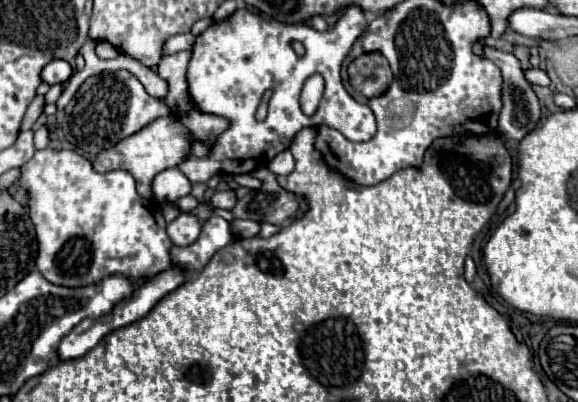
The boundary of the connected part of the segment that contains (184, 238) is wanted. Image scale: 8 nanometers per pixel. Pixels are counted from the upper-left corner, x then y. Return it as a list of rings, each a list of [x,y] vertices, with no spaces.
[[[179,214],[173,222],[167,225],[166,231],[171,242],[183,248],[195,242],[195,238],[199,238],[201,224],[193,214]]]

